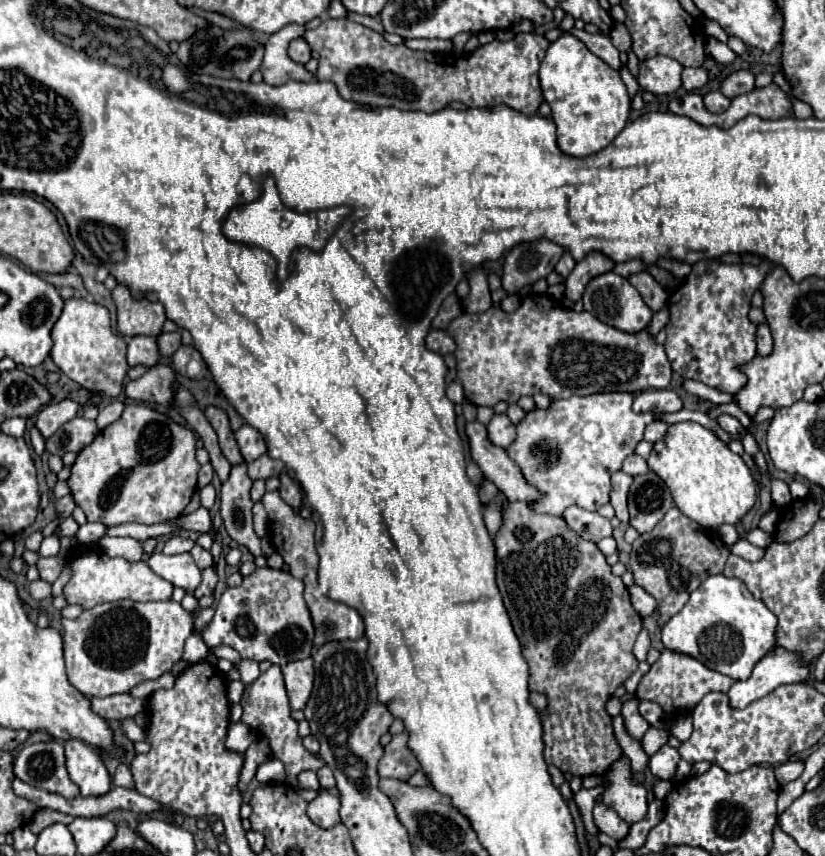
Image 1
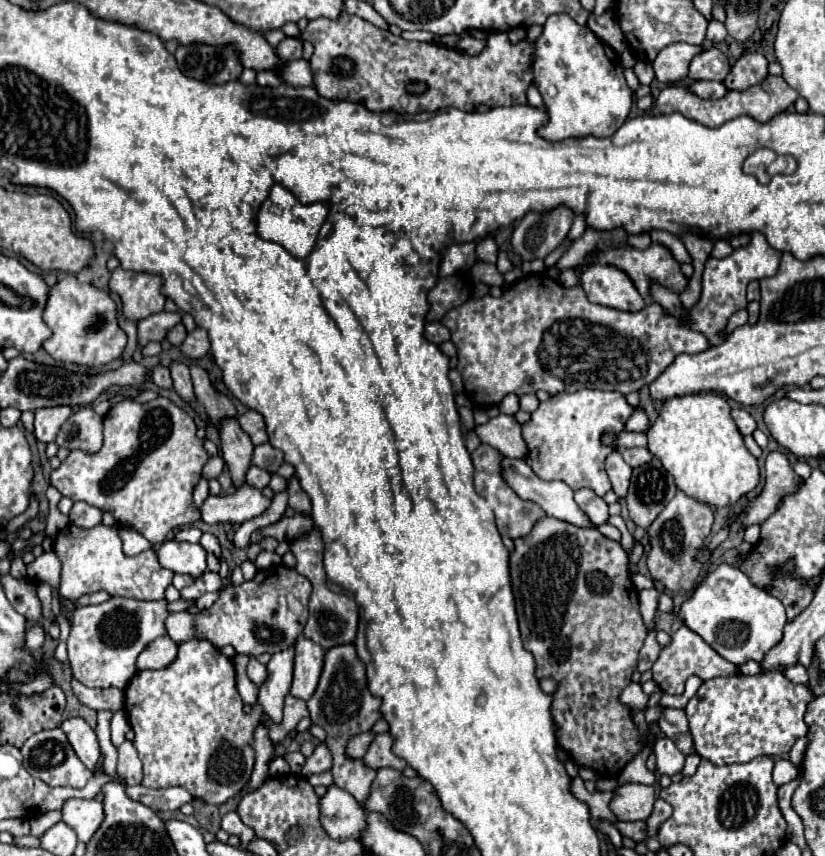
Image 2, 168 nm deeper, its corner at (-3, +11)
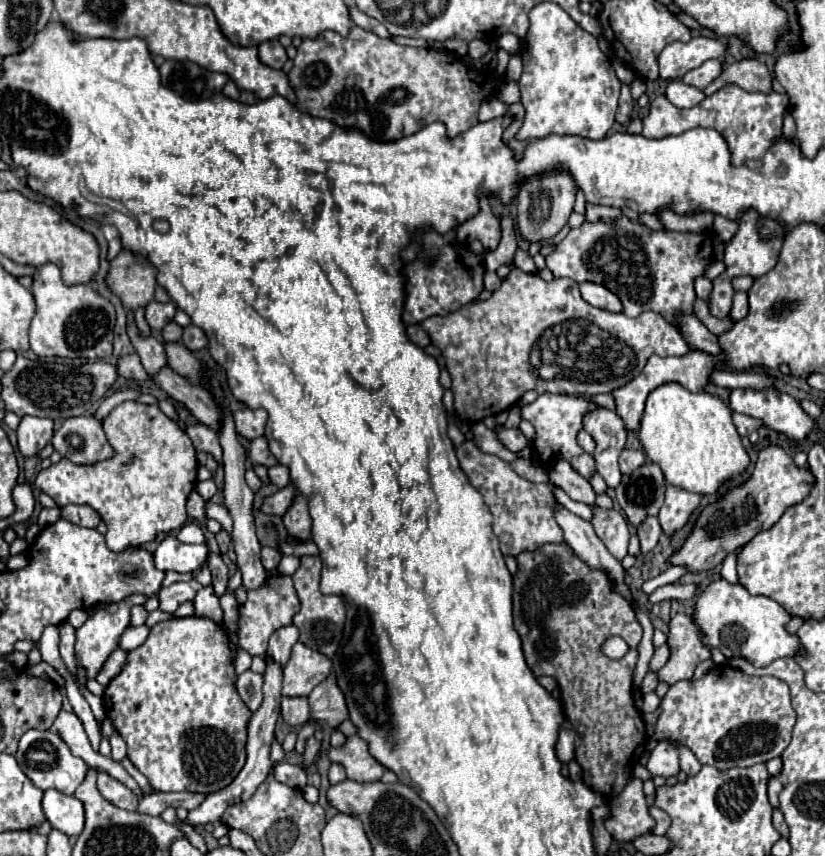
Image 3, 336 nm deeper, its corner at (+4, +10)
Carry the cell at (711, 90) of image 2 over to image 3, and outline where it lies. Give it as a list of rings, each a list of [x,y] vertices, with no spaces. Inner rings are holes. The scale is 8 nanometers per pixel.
[[[673,80],[665,88],[665,98],[677,108],[693,108],[705,98],[705,94],[699,88],[683,84],[681,80]]]

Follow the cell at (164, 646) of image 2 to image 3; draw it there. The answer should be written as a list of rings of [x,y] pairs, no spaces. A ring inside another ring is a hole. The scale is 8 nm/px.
[[[113,650],[111,654],[109,654],[109,658],[105,660],[105,664],[101,666],[101,670],[99,670],[99,674],[97,674],[97,682],[99,684],[103,684],[103,686],[107,686],[119,672],[121,672],[121,668],[123,668],[123,664],[125,664],[125,658],[127,658],[127,652],[123,652],[123,650]]]

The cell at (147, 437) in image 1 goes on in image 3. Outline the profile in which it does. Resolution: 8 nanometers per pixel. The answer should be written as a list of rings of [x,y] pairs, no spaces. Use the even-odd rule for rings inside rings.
[[[139,402],[115,406],[102,426],[109,444],[117,452],[113,460],[93,466],[69,466],[67,460],[61,460],[39,472],[35,488],[49,494],[57,506],[79,500],[95,508],[107,524],[105,542],[113,552],[121,552],[127,546],[141,546],[155,540],[161,532],[169,534],[181,528],[187,520],[187,496],[197,482],[197,458],[191,438],[173,420],[165,418],[157,406]]]

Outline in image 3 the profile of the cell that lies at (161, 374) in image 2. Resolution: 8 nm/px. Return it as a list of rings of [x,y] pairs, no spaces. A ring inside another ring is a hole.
[[[133,352],[133,354],[125,354],[117,360],[117,374],[123,376],[123,378],[129,378],[129,380],[137,380],[137,382],[143,382],[143,380],[149,380],[145,368],[141,366],[139,362],[139,356]]]

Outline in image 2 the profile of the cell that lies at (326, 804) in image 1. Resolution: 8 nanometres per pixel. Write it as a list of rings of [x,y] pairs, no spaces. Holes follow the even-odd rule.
[[[330,785],[320,797],[320,819],[332,839],[358,839],[364,829],[364,809],[348,791]]]

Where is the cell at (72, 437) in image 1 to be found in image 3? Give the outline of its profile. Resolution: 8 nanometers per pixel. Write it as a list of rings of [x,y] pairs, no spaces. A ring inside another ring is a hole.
[[[93,416],[67,418],[51,440],[53,448],[73,464],[95,464],[109,460],[115,450],[105,438],[103,426]]]

